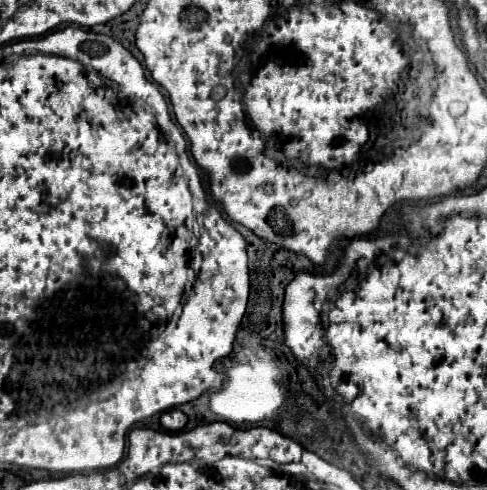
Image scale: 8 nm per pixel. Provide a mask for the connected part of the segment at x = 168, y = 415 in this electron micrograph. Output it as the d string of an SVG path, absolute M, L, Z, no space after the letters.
M177 408L163 412L160 420L161 426L171 432L179 432L187 424L187 416Z

